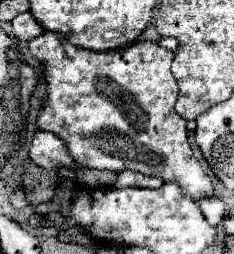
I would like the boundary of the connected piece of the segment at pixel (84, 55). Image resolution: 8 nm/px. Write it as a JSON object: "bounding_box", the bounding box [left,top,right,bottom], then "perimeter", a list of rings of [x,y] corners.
{"bounding_box":[29,32,215,202],"perimeter":[[[45,32],[29,42],[31,56],[43,70],[47,96],[37,112],[37,128],[59,136],[71,154],[71,158],[83,168],[97,170],[135,170],[145,176],[157,176],[163,182],[177,182],[181,192],[195,202],[215,196],[211,178],[203,172],[197,158],[193,158],[188,141],[187,121],[175,112],[177,82],[171,74],[173,52],[157,46],[157,42],[139,40],[127,48],[109,52],[89,52],[73,46],[59,32]]]}

